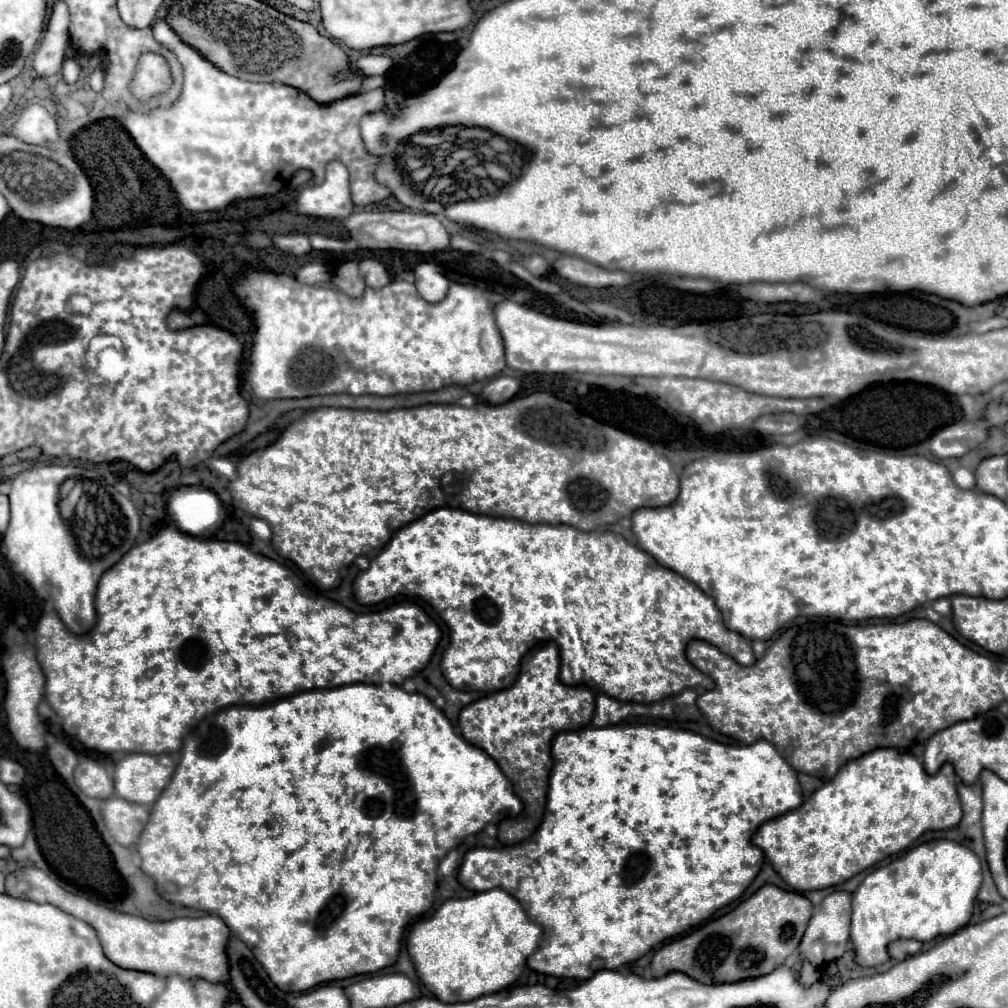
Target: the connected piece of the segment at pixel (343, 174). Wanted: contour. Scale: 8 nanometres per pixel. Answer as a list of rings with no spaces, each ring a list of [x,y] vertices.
[[[332,161],[326,169],[324,183],[302,189],[296,197],[296,207],[300,213],[310,217],[350,217],[350,213],[354,213],[354,203],[350,201],[348,169],[342,163]]]

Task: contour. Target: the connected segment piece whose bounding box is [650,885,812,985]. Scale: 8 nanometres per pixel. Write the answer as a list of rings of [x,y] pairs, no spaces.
[[[764,885],[730,913],[658,949],[650,961],[652,975],[664,977],[672,971],[680,971],[708,985],[762,977],[796,953],[810,917],[812,903],[804,895],[788,893],[776,885]]]

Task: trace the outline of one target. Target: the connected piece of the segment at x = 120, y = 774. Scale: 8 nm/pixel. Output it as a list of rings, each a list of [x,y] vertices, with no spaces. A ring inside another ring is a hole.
[[[128,753],[114,765],[116,795],[138,805],[154,805],[174,775],[176,761],[170,755]]]

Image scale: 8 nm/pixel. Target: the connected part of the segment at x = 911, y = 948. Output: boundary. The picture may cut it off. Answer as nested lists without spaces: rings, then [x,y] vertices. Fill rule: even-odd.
[[[900,939],[900,941],[890,943],[890,947],[888,947],[890,955],[892,955],[896,961],[904,961],[906,957],[916,955],[920,949],[922,949],[922,943],[916,941],[916,939],[908,939],[908,941],[906,941],[906,939]]]

